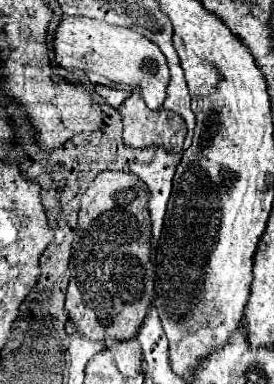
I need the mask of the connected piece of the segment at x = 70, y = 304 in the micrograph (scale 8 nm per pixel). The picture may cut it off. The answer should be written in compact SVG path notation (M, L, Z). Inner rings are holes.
M108 170L94 178L86 194L80 202L80 230L72 244L70 256L70 282L66 290L66 312L68 320L74 324L80 334L92 342L108 342L108 340L130 340L136 336L142 326L154 292L156 280L156 264L152 262L152 234L150 234L150 212L148 212L148 196L144 182L136 178L132 172Z

